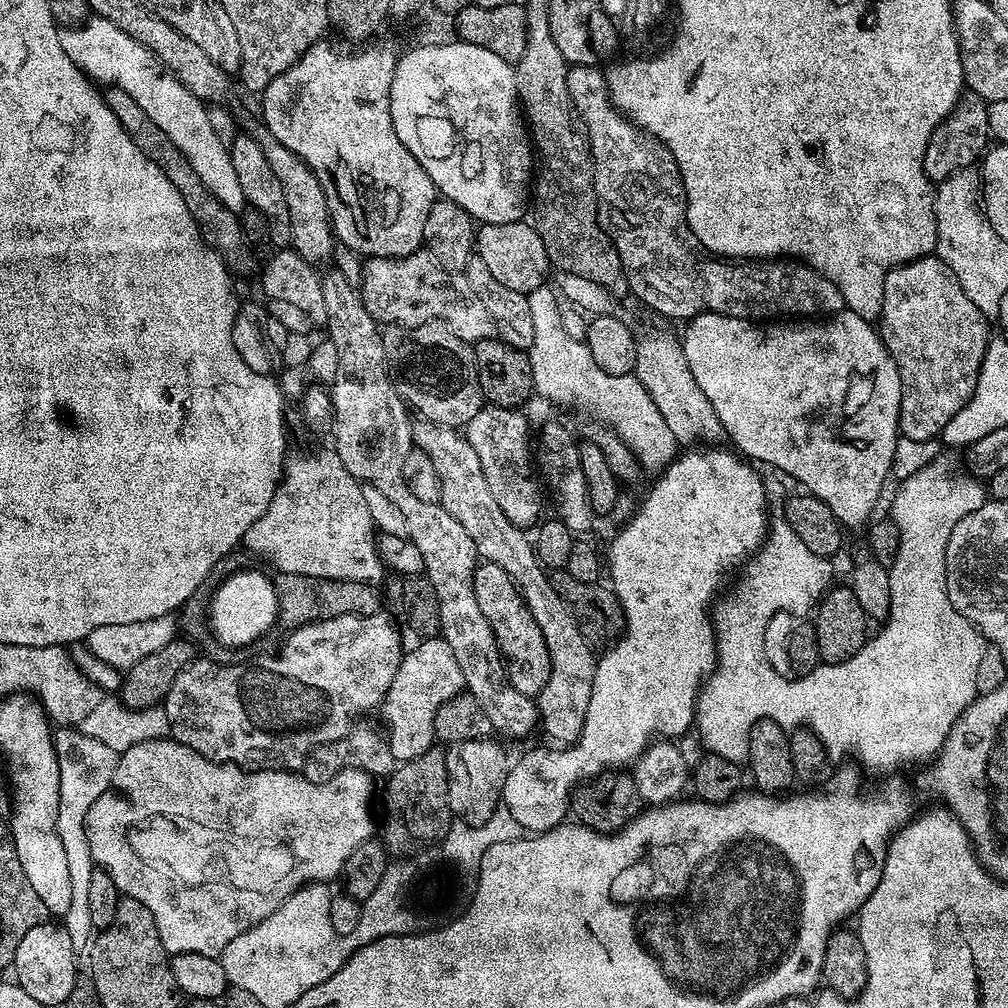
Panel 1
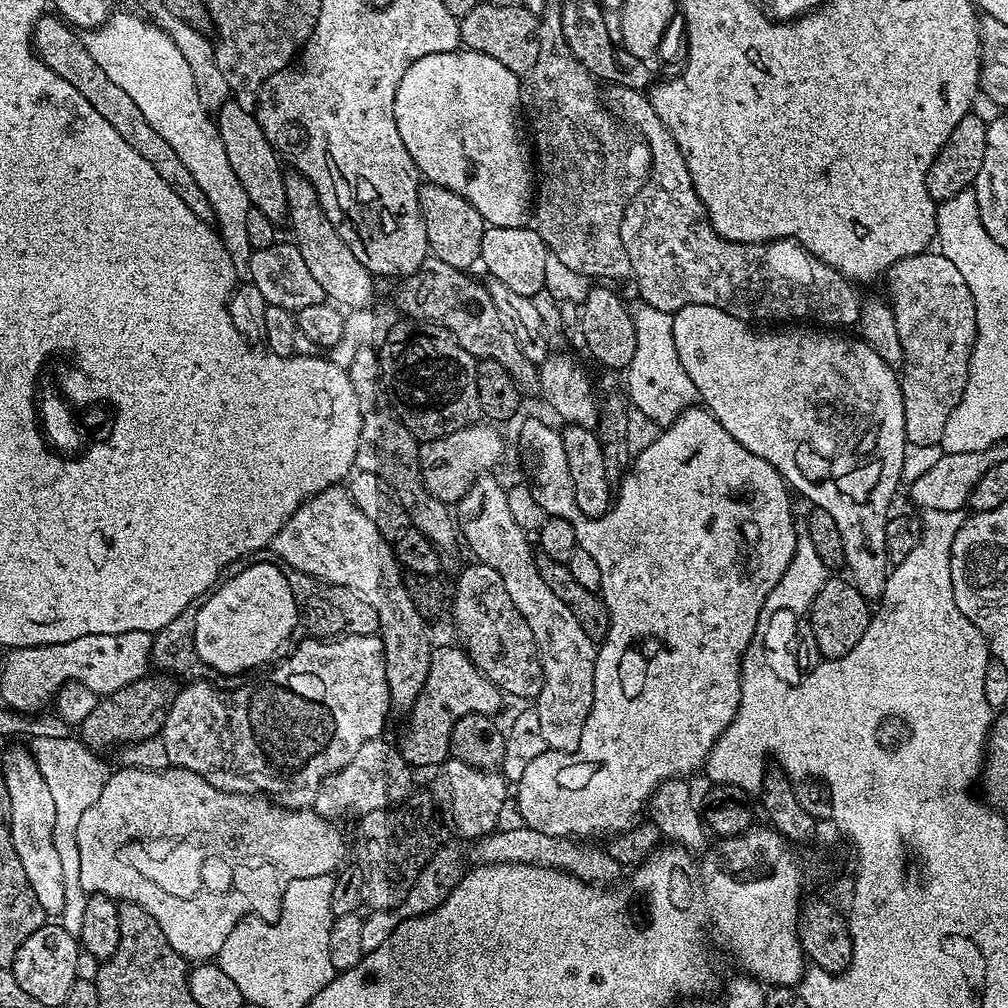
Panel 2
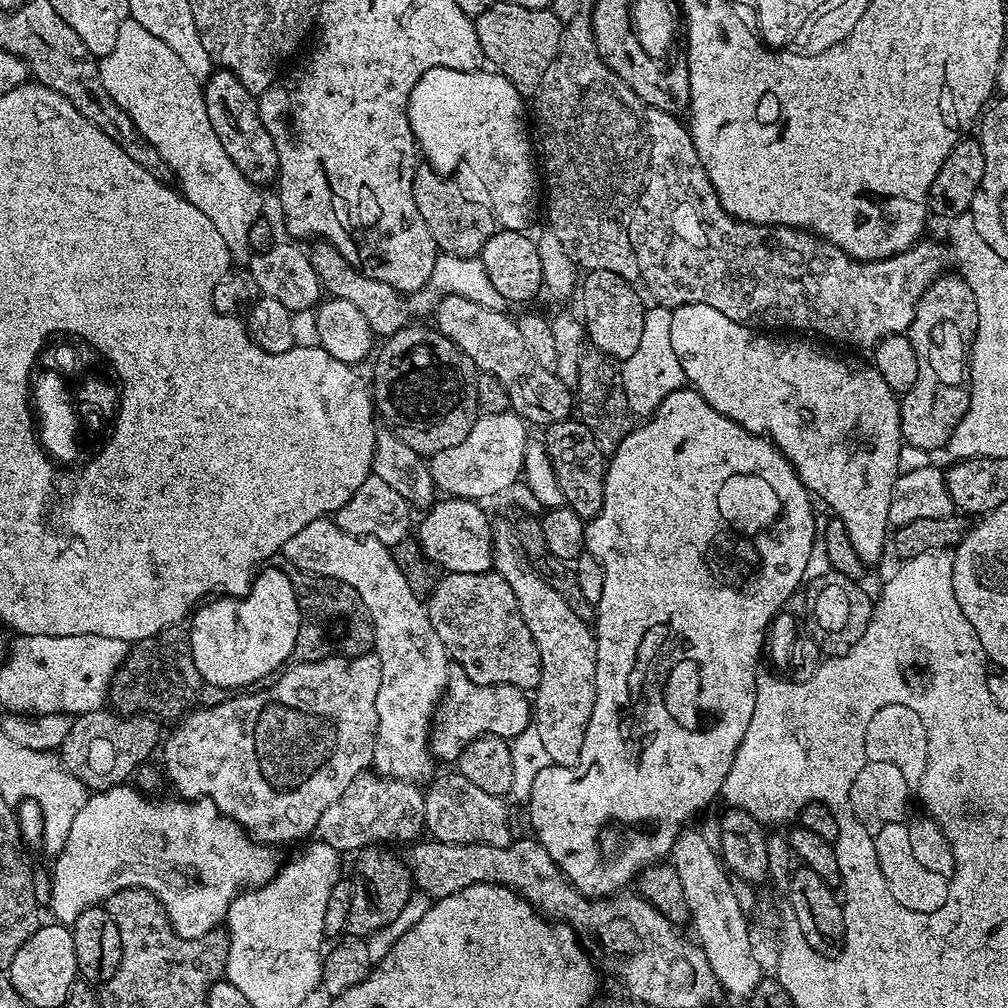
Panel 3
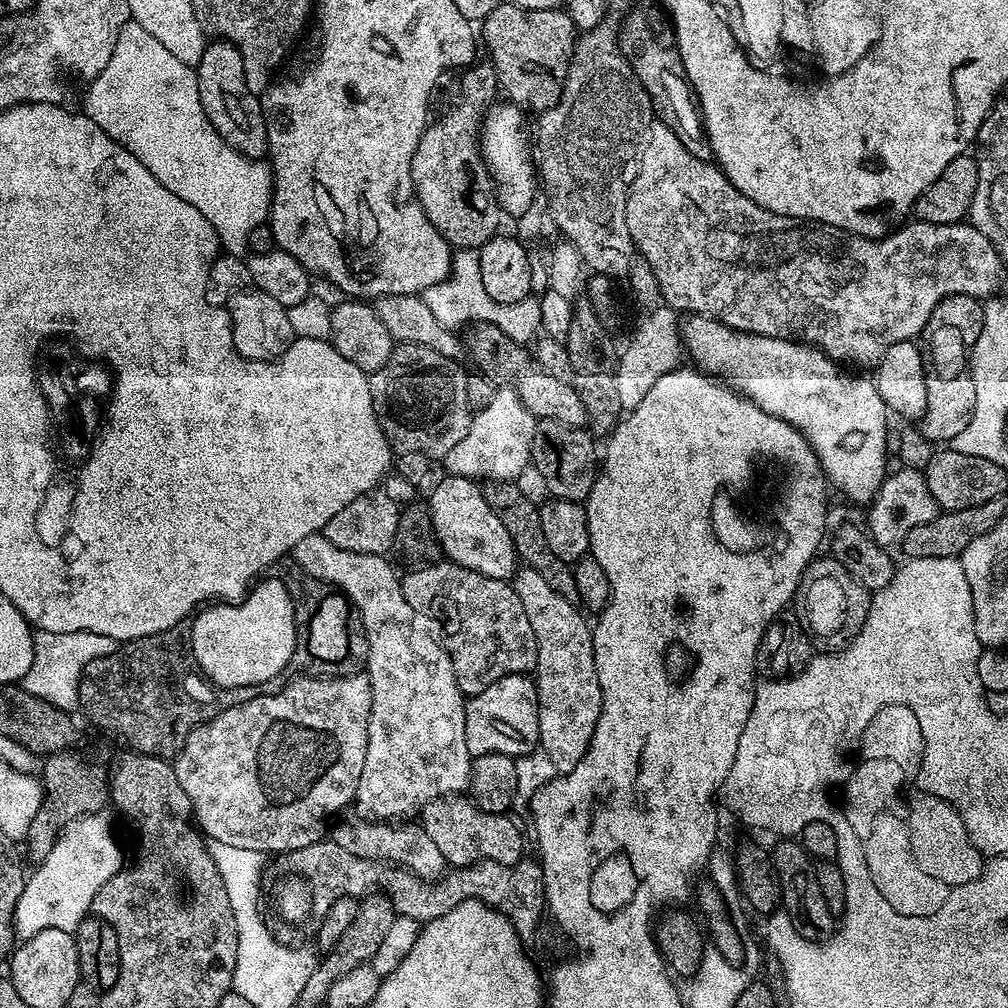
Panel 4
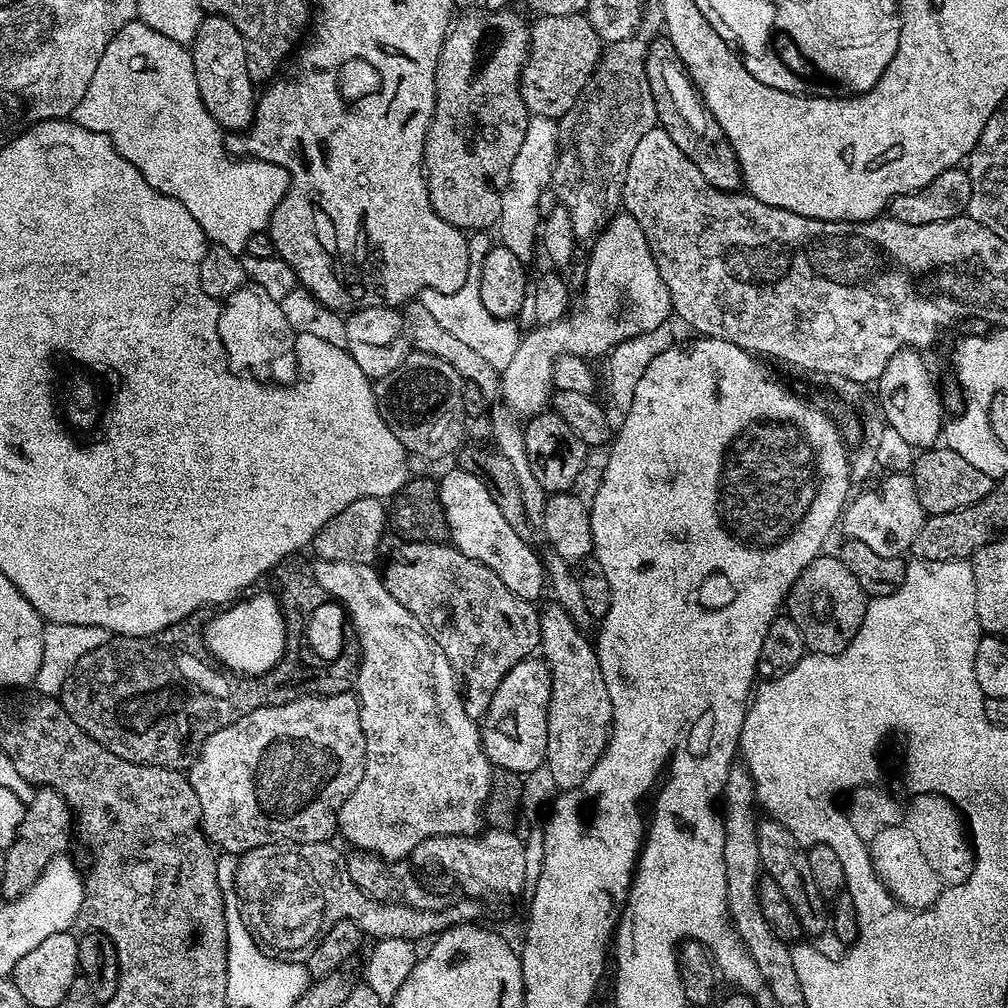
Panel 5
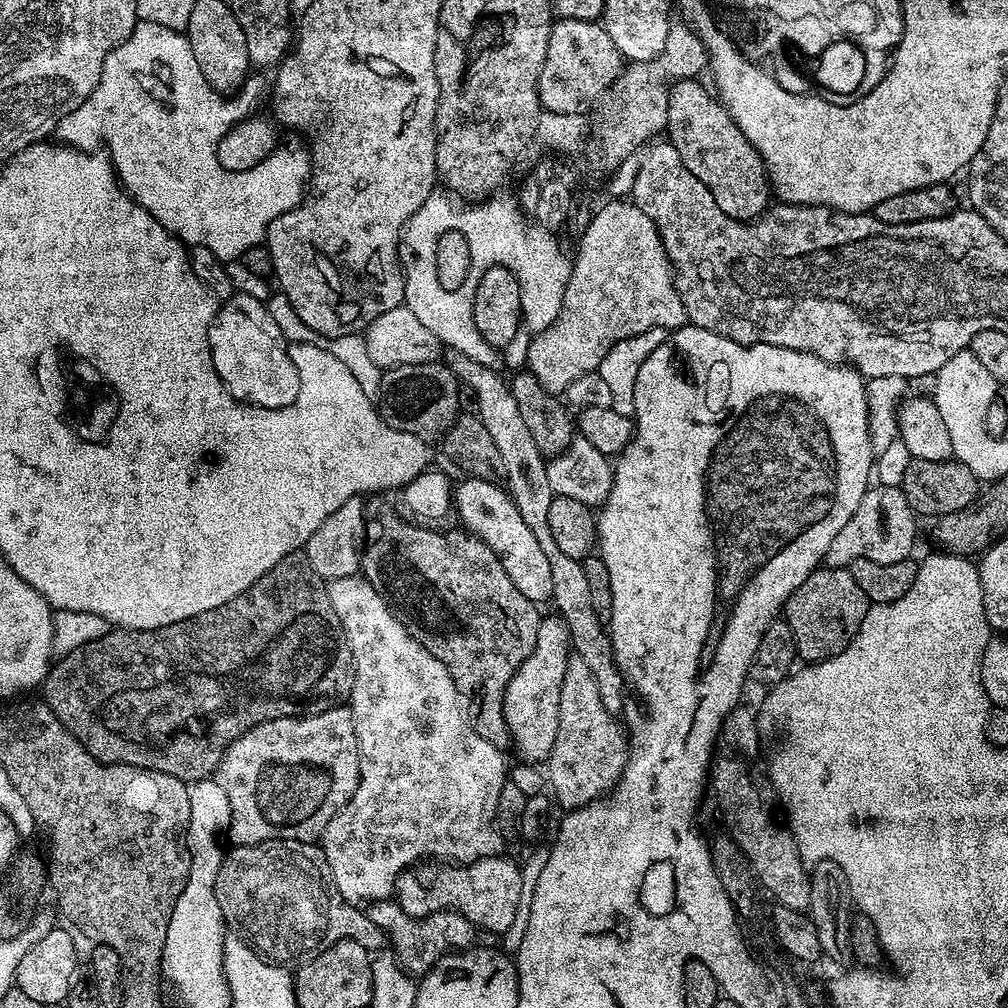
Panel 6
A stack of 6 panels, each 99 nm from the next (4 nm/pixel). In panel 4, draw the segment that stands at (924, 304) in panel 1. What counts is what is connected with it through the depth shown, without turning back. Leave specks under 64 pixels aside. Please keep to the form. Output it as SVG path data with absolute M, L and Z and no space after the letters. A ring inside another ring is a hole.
M958 294L947 296L934 306L932 317L926 322L922 333L920 353L924 355L926 374L926 410L921 414L918 427L936 446L947 445L970 422L974 414L974 382L970 371L970 353L982 334L984 305L977 297Z

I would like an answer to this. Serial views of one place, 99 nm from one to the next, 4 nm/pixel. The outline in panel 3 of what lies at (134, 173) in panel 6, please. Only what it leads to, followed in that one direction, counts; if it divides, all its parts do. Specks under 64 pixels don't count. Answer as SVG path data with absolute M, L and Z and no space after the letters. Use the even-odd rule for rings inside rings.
M130 18L122 22L118 30L118 42L114 42L114 50L102 57L99 65L102 86L108 88L110 98L114 98L116 105L126 110L126 114L130 114L142 138L146 138L146 142L150 142L150 146L158 150L162 162L170 166L180 195L194 206L198 206L198 210L202 210L202 214L206 214L206 218L214 222L218 234L222 234L222 239L226 242L226 250L232 256L232 264L247 265L250 259L250 226L254 226L254 222L262 216L259 202L252 198L258 197L261 189L247 180L242 170L238 170L238 166L230 162L230 154L222 150L222 142L218 142L218 134L214 134L214 126L210 126L210 118L206 114L201 81L186 71L186 66L182 66L182 61L174 55L170 46L166 46L166 42L162 42L162 38L154 38L150 30L138 26L138 22Z

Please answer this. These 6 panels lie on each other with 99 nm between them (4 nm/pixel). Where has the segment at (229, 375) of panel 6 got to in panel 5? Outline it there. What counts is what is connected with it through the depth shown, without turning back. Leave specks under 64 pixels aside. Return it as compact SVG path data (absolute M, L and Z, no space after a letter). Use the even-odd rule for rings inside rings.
M247 283L222 304L219 316L219 338L223 344L228 365L233 371L264 368L293 353L296 333L280 306L262 286Z

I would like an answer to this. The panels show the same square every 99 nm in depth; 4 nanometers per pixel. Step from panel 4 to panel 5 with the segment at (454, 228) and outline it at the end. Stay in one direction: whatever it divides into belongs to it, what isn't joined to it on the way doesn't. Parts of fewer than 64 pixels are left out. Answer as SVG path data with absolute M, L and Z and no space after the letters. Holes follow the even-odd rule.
M511 7L497 8L494 12L482 12L479 10L469 11L464 17L457 19L452 27L448 29L448 37L444 39L444 45L440 51L440 57L436 63L436 101L434 102L434 114L426 134L424 143L424 181L428 187L430 206L438 218L450 222L450 226L463 228L465 233L472 234L477 230L488 230L484 228L496 226L499 222L499 214L502 211L502 198L500 193L506 187L510 178L511 163L518 154L520 145L526 135L530 113L522 102L520 93L520 71L524 63L528 61L528 34L530 31L529 21L523 20L516 12L511 12Z

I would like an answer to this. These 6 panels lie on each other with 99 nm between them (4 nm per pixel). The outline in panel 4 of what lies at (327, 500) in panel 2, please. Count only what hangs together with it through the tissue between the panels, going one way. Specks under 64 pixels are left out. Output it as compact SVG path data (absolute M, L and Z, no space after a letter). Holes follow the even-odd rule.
M323 534L307 536L290 553L306 575L324 581L351 601L354 612L365 624L369 636L369 658L366 675L370 682L370 722L366 762L362 762L362 778L358 778L355 815L373 822L396 822L412 816L435 800L464 794L472 783L473 755L466 746L466 697L454 678L454 666L448 653L420 628L412 628L414 613L400 589L398 572L387 564L384 556L354 554L354 550L338 550Z

